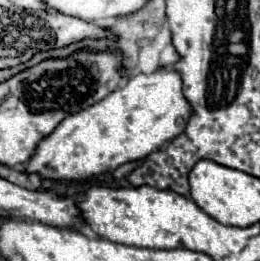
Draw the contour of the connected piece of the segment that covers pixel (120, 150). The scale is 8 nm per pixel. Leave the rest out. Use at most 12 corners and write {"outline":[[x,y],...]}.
{"outline":[[173,68],[67,116],[23,172],[87,180],[181,134]]}

